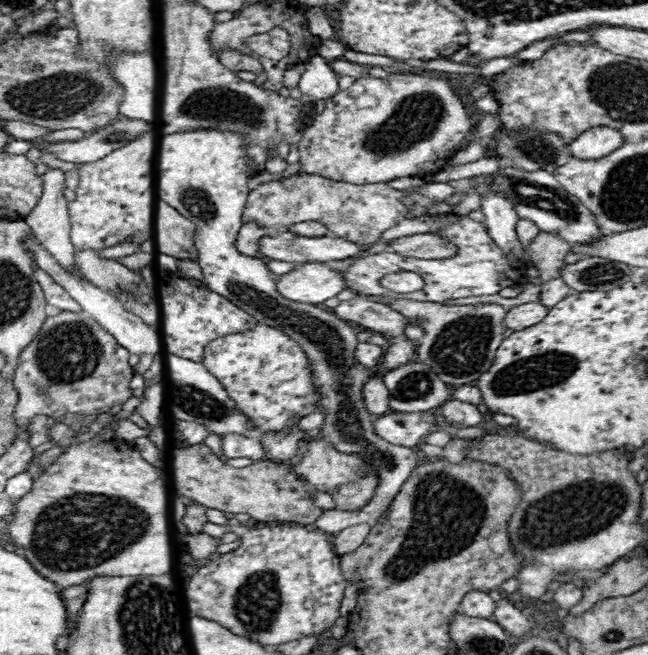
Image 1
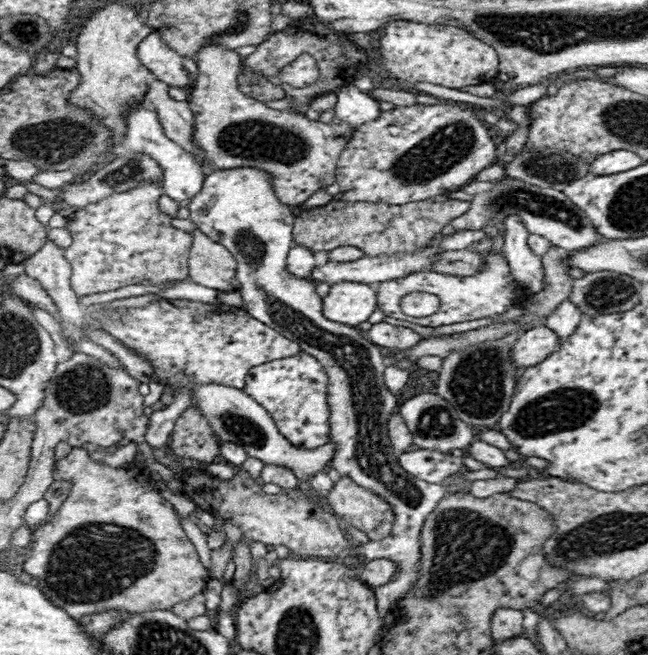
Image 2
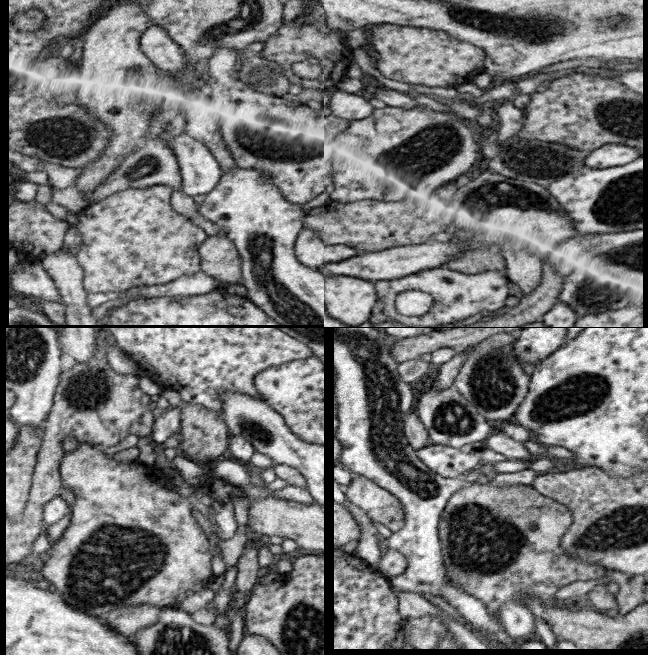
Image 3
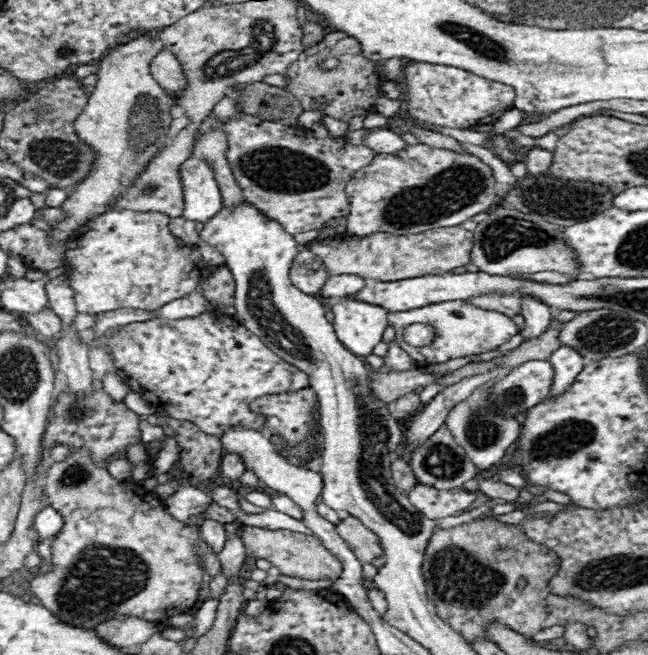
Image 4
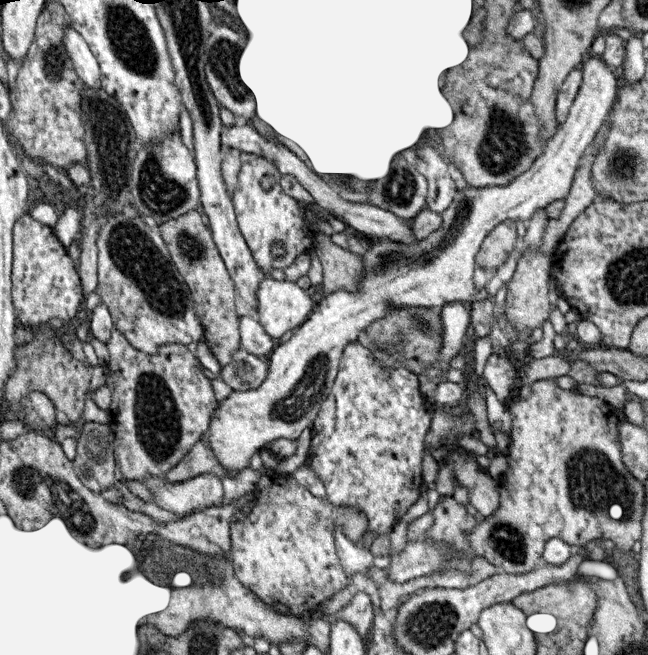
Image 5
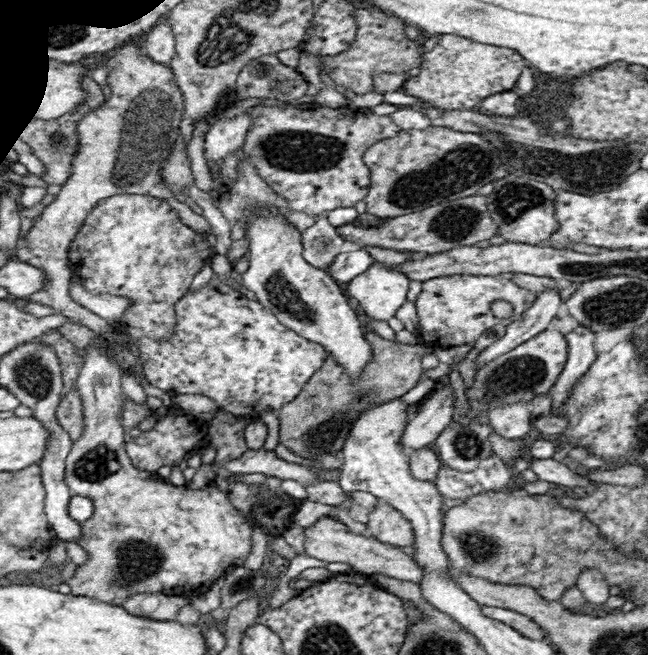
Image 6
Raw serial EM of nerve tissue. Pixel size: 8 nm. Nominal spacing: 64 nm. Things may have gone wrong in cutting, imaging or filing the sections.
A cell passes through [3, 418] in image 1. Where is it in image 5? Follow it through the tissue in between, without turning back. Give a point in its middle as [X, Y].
[559, 612]

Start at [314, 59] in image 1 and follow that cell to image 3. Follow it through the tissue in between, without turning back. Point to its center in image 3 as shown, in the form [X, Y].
[351, 106]

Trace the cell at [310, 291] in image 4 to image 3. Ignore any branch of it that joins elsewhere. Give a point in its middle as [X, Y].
[312, 251]

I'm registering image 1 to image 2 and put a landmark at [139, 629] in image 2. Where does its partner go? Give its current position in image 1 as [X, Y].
[130, 594]

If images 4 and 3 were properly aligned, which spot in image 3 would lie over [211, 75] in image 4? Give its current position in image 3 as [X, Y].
[197, 46]

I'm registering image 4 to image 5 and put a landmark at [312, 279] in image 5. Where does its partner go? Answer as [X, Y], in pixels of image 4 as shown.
[379, 358]

